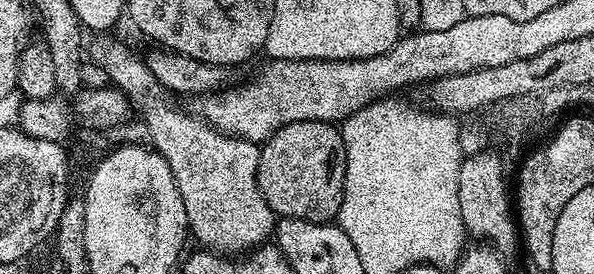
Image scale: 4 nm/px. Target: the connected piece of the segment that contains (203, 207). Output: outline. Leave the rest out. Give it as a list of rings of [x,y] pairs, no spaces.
[[[98,32],[88,42],[89,61],[100,64],[108,72],[111,83],[125,94],[131,107],[142,113],[141,125],[149,145],[158,151],[159,156],[172,168],[176,188],[180,188],[180,200],[184,200],[184,212],[188,216],[188,230],[198,241],[199,247],[213,250],[223,256],[242,256],[263,245],[266,238],[275,233],[276,215],[274,209],[264,200],[258,187],[258,151],[259,143],[249,142],[243,138],[231,138],[221,134],[218,129],[199,118],[197,113],[181,110],[177,106],[175,95],[159,84],[156,76],[146,66],[141,57],[137,58],[124,43],[110,32]]]

